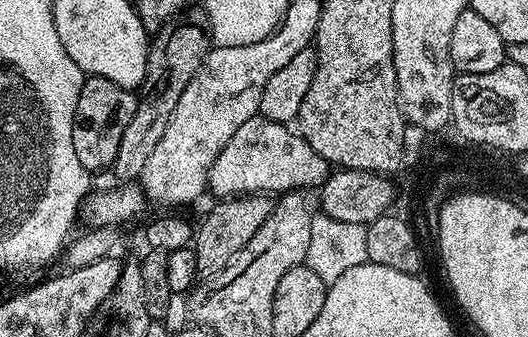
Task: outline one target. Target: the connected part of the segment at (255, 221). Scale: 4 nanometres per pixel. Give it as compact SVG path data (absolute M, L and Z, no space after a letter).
M269 194L239 195L233 199L224 199L215 202L215 207L206 215L202 224L197 224L196 234L192 239L192 246L196 253L196 265L199 276L221 276L229 265L232 257L247 245L255 236L268 215L274 209L275 200Z

